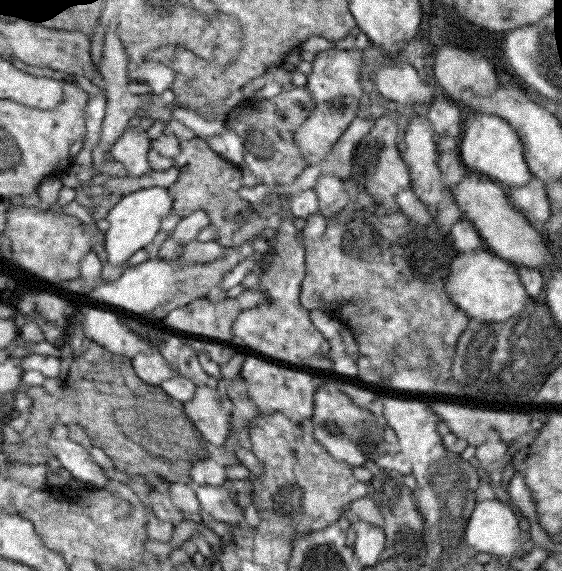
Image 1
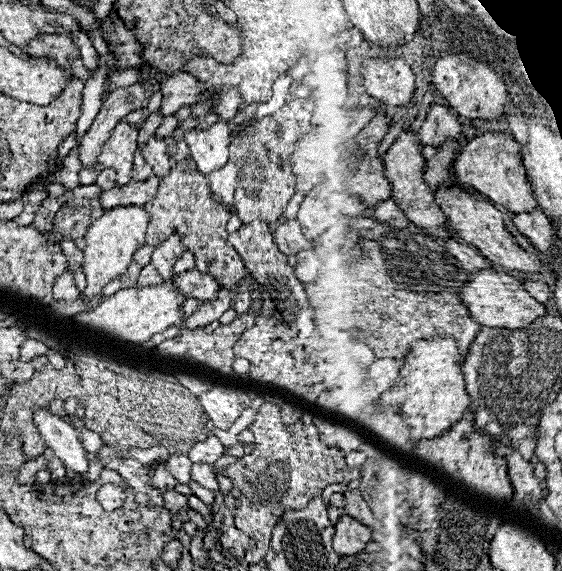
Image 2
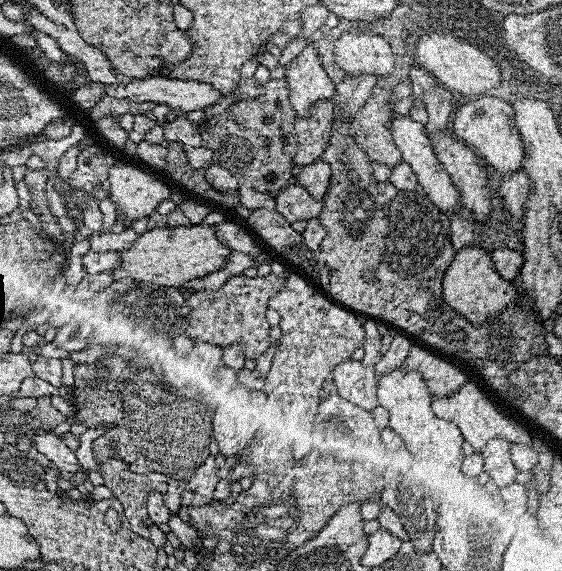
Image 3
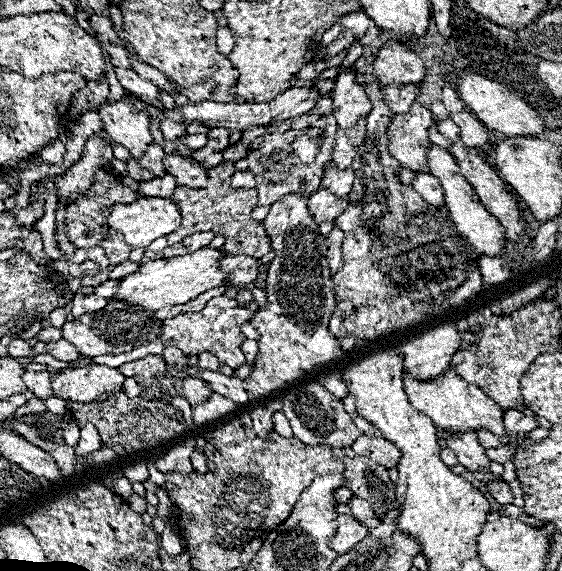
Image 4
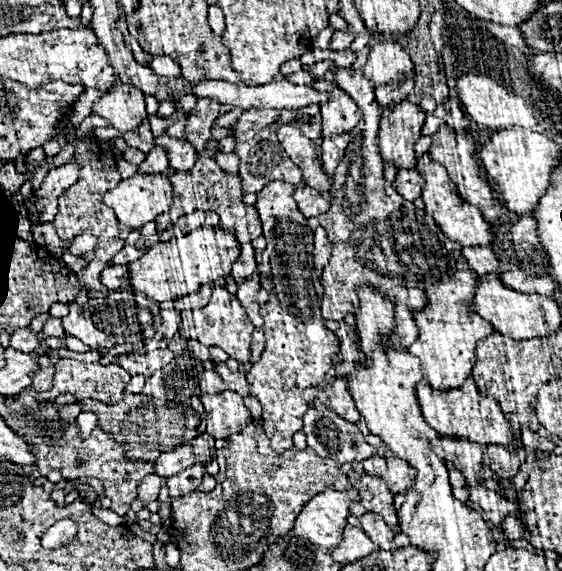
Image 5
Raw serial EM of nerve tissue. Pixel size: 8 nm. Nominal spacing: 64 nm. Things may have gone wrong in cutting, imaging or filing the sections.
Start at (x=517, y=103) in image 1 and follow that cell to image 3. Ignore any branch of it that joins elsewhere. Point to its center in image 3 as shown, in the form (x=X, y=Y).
(x=547, y=156)

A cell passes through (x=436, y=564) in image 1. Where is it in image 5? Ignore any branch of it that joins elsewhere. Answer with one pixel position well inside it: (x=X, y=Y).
(x=463, y=544)

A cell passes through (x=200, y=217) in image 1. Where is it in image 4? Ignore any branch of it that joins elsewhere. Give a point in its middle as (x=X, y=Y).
(x=196, y=241)

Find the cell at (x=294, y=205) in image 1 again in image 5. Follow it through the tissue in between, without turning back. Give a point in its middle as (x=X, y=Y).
(x=311, y=204)

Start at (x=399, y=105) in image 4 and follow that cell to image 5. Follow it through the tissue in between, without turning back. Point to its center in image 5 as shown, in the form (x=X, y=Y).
(x=390, y=97)

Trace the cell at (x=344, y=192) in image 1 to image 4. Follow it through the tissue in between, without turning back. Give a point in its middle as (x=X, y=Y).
(x=341, y=181)

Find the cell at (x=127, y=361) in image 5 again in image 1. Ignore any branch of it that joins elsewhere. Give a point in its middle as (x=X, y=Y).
(x=151, y=371)

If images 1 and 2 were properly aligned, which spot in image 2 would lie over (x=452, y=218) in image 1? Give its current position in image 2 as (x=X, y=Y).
(x=446, y=236)

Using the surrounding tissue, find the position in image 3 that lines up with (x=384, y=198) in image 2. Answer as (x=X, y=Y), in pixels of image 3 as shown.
(x=401, y=166)

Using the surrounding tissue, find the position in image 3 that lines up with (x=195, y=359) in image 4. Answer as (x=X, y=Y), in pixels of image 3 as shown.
(x=221, y=350)

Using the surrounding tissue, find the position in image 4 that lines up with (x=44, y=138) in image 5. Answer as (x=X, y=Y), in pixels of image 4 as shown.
(x=44, y=137)

